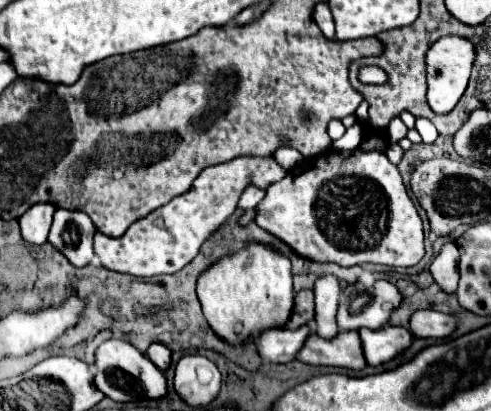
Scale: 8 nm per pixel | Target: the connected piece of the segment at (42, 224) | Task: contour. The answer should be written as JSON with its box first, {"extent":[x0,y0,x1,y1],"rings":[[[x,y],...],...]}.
{"extent":[18,203,56,245],"rings":[[[38,203],[32,205],[18,221],[20,221],[20,229],[22,229],[22,237],[24,241],[32,243],[32,245],[42,245],[48,237],[50,225],[52,225],[52,217],[54,217],[56,209],[50,203]]]}

